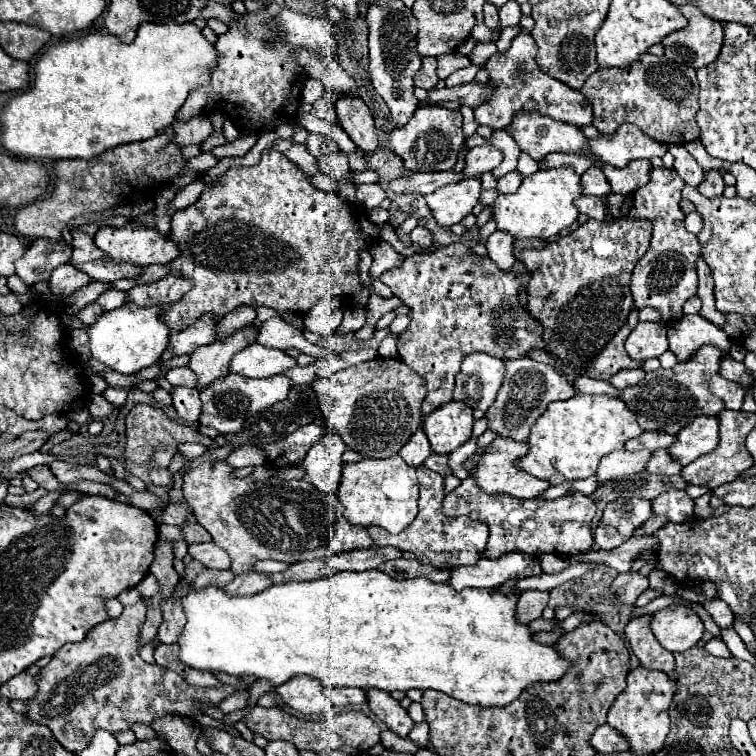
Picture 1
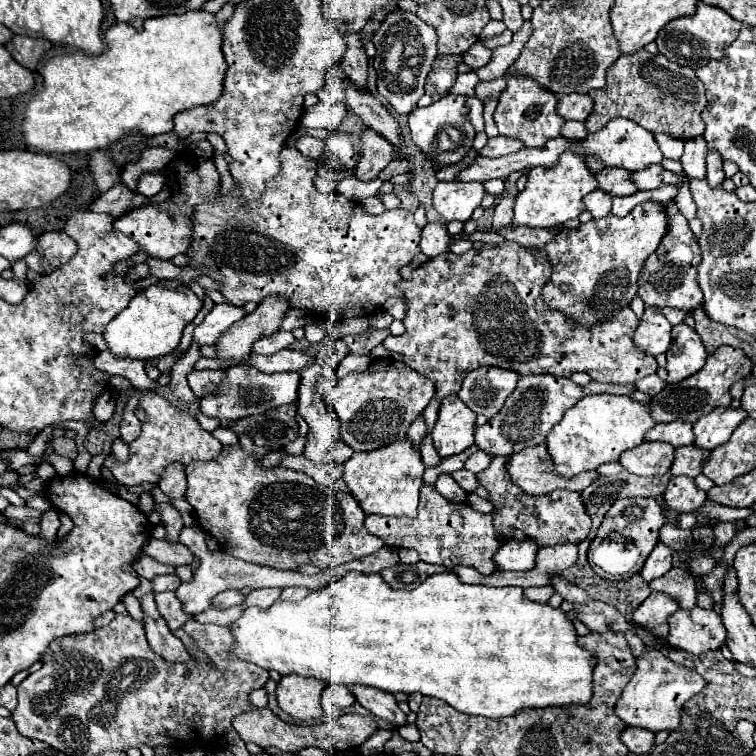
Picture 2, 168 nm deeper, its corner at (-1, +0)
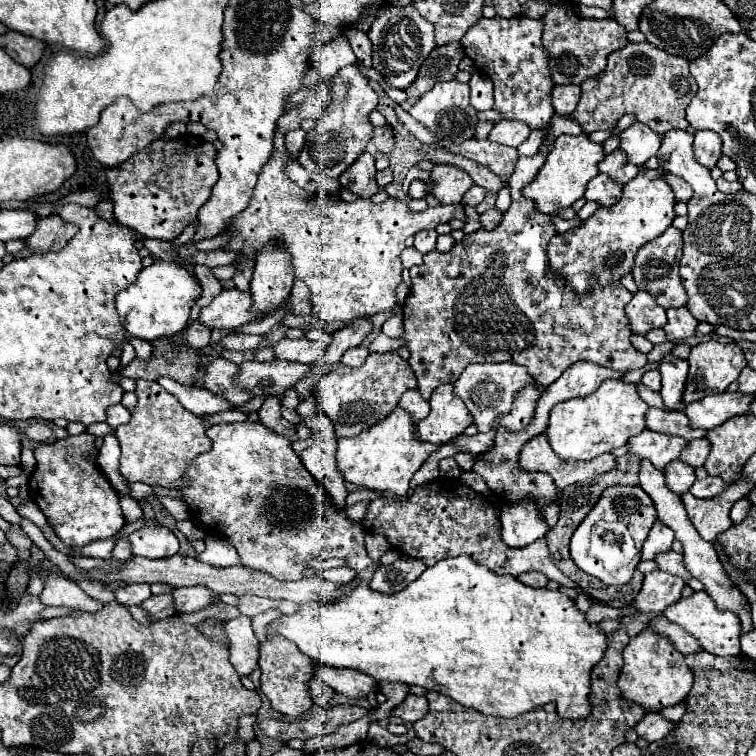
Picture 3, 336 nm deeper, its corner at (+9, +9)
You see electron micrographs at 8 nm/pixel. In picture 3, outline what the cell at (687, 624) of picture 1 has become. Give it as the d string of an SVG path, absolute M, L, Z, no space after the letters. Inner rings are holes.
M696 591L694 595L680 599L678 603L670 605L664 611L664 617L672 623L678 623L686 633L690 633L702 649L714 653L714 655L722 655L722 657L730 657L730 655L738 655L740 653L740 625L738 625L738 617L734 617L734 613L718 613L718 609L714 609L714 601L706 591Z

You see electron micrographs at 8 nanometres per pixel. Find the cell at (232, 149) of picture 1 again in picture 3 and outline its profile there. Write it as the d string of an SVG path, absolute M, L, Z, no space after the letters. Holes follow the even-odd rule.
M184 135L172 141L152 141L150 147L124 161L124 165L108 169L106 179L112 189L116 221L142 237L174 241L186 225L194 223L198 209L208 201L212 185L218 181L214 157L216 149L210 141Z

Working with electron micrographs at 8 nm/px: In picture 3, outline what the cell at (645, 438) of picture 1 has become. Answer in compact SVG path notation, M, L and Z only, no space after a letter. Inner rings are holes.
M650 407L648 413L646 413L646 429L678 435L678 437L684 437L686 441L706 435L706 431L690 429L688 417L682 411L670 411L670 409L658 409L655 407Z

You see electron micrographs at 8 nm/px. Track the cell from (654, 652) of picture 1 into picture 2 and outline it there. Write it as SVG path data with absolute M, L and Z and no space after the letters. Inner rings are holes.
M652 592L634 612L634 622L652 630L658 638L666 638L668 636L668 616L672 616L676 610L680 610L678 600L662 592Z

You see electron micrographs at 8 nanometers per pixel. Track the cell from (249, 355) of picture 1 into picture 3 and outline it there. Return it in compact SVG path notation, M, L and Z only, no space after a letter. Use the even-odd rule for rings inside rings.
M302 337L302 339L282 339L272 349L276 359L312 365L314 361L318 361L318 357L322 357L326 345L328 345L326 341L308 341L306 337Z

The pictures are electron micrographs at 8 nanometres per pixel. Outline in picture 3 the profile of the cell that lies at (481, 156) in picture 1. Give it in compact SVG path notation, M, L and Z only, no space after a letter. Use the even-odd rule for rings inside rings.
M498 121L494 123L492 131L488 133L488 139L500 145L508 145L508 147L518 147L520 143L524 143L530 135L530 129L526 123L522 121Z

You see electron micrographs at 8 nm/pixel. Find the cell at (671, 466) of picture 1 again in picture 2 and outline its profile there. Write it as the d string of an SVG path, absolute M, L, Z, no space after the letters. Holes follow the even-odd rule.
M682 446L682 448L676 448L676 458L674 458L674 464L670 468L670 474L672 476L698 476L702 474L702 464L710 458L710 452L708 450L700 450L698 446Z

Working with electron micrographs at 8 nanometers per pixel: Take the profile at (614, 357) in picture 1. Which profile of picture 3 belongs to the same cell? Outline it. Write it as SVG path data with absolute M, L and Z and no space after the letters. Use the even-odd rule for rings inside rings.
M554 115L548 125L548 135L542 143L542 151L534 157L520 157L518 165L508 181L512 193L512 205L504 213L502 223L492 229L478 229L472 235L466 235L462 241L454 243L452 251L440 253L432 251L424 255L424 263L410 267L412 287L402 305L404 333L400 339L406 341L410 351L410 367L418 379L418 391L424 399L430 399L430 393L442 383L454 383L466 365L470 363L502 363L512 361L528 367L526 371L542 385L552 385L572 363L576 361L594 361L602 367L614 371L632 371L646 365L646 355L634 349L630 341L630 323L626 321L624 307L630 303L632 293L620 283L594 289L590 297L576 299L574 291L560 277L554 277L548 269L546 245L552 235L556 235L550 215L542 215L534 209L534 201L526 201L520 189L530 183L538 169L542 167L546 153L550 151L552 141L570 131L580 131L580 125L570 117Z

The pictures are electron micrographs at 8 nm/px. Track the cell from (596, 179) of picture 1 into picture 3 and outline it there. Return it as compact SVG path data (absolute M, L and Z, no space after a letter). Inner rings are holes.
M612 151L610 155L606 155L600 163L598 163L598 171L608 175L610 179L614 179L620 185L626 185L628 181L632 181L638 175L638 167L630 165L630 161L626 161L626 155L622 151Z

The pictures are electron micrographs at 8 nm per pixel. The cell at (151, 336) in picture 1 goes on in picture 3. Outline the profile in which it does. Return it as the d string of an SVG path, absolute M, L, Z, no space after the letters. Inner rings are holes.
M154 261L150 267L142 269L142 273L138 275L138 279L132 285L128 285L126 289L122 289L116 295L116 311L122 317L122 327L126 331L126 337L138 337L144 341L154 341L160 337L176 335L178 331L182 331L186 327L190 309L196 303L196 299L200 297L200 293L202 293L200 283L184 267L180 267L178 263L170 263L170 261Z

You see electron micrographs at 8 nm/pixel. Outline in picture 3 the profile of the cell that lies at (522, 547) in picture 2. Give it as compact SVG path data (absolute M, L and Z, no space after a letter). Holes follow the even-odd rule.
M524 501L520 505L506 505L502 503L502 541L508 547L526 547L532 541L546 535L548 525L540 517L536 505L532 501Z

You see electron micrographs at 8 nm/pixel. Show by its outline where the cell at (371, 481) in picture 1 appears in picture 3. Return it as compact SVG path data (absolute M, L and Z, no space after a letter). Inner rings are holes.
M404 409L394 411L396 413L390 413L390 417L382 421L382 425L374 425L374 429L366 429L366 433L360 433L358 437L338 439L336 463L344 479L358 487L366 487L380 493L392 493L396 497L406 497L412 475L438 447L418 441L418 437L414 435L416 423L410 419L410 415Z

